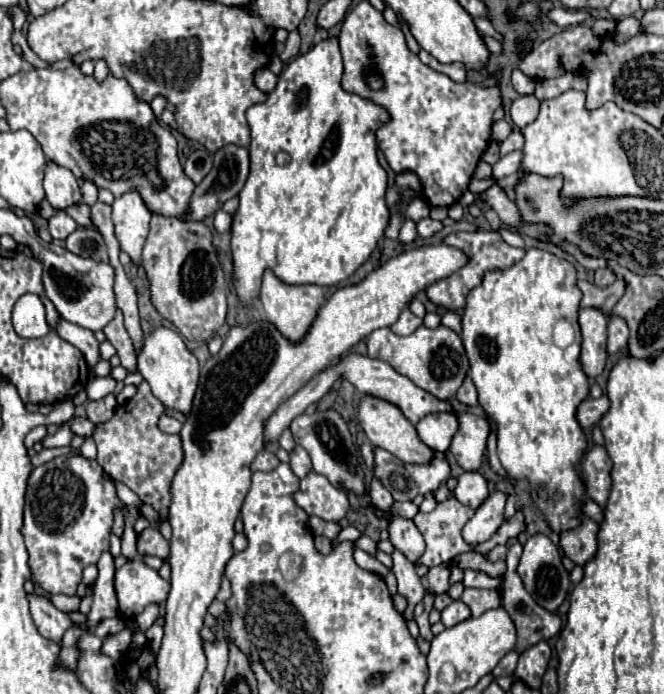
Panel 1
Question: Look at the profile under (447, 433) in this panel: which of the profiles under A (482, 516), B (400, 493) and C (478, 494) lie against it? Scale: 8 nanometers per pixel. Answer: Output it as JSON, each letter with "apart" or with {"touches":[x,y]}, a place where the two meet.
{"A":"apart","B":{"touches":[440,451]},"C":"apart"}

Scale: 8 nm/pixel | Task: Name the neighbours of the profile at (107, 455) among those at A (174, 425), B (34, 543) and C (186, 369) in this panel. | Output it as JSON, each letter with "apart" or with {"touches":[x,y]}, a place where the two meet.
{"A":{"touches":[161,430]},"B":{"touches":[99,465]},"C":{"touches":[153,393]}}

